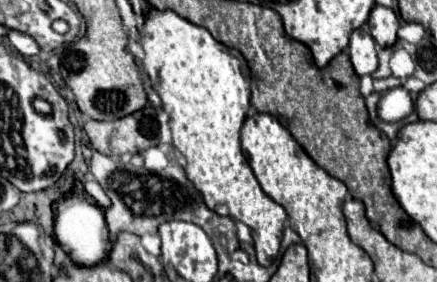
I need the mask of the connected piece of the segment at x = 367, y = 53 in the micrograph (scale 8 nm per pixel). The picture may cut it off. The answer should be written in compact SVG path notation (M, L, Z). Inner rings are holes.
M358 27L350 33L350 59L356 69L356 73L362 75L372 75L378 67L378 57L376 57L376 41L370 35L368 27Z

